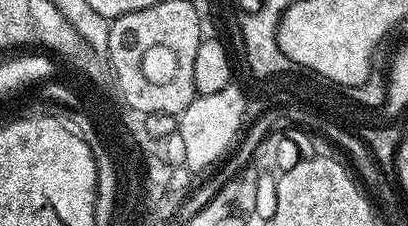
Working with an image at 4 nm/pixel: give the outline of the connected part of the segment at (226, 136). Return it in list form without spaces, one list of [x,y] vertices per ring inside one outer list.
[[[231,84],[220,92],[194,98],[192,104],[182,112],[179,116],[179,133],[183,136],[187,155],[184,164],[186,171],[205,170],[212,162],[220,163],[234,149],[243,130],[241,121],[245,118],[245,98],[246,91],[240,85]]]

